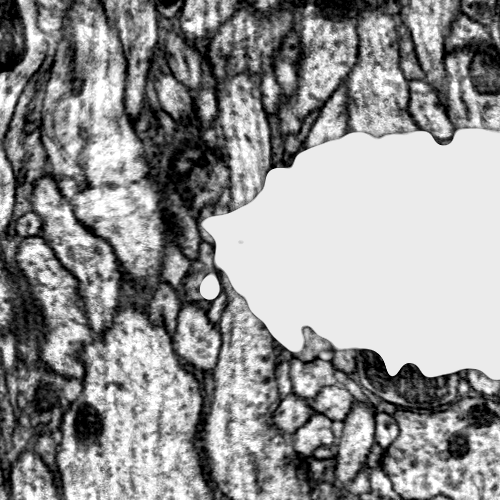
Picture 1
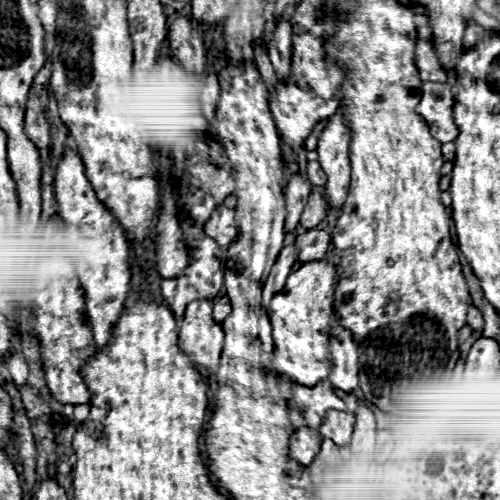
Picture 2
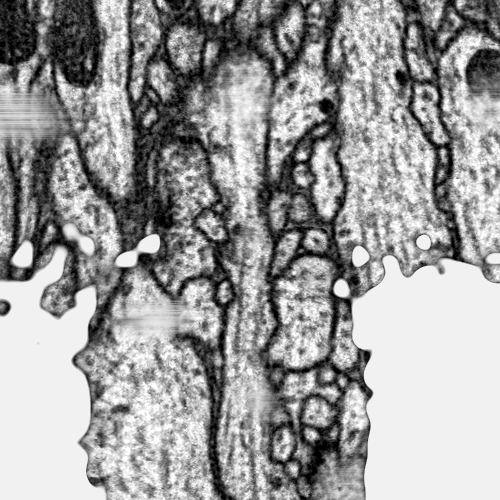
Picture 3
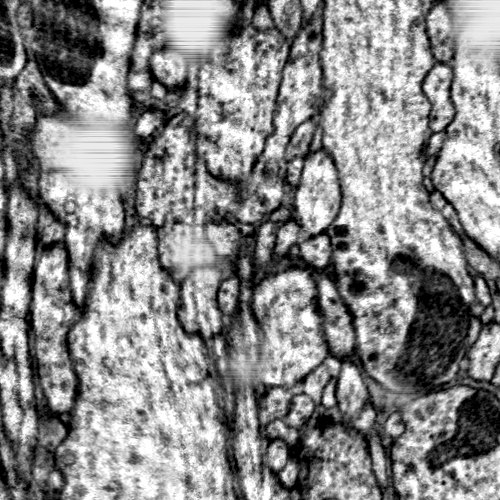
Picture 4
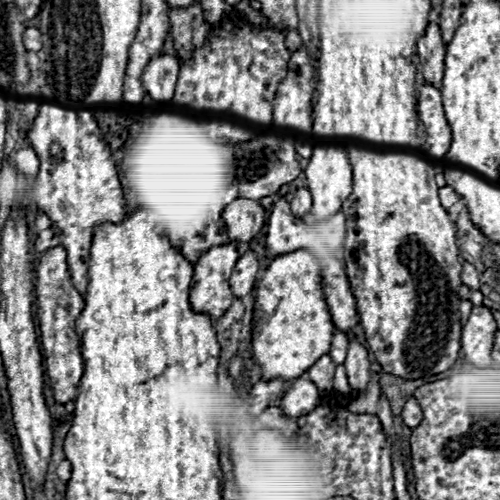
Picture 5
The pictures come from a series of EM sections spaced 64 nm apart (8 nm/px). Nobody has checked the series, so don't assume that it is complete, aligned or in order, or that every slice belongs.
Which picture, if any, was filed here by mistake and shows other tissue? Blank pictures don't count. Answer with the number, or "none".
none

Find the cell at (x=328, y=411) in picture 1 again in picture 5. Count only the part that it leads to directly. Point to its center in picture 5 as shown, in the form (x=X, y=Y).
(x=301, y=397)

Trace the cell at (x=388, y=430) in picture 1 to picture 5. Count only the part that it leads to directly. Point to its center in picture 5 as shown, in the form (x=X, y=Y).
(x=412, y=414)

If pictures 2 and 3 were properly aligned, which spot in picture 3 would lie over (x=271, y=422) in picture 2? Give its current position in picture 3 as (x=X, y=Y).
(x=263, y=418)

